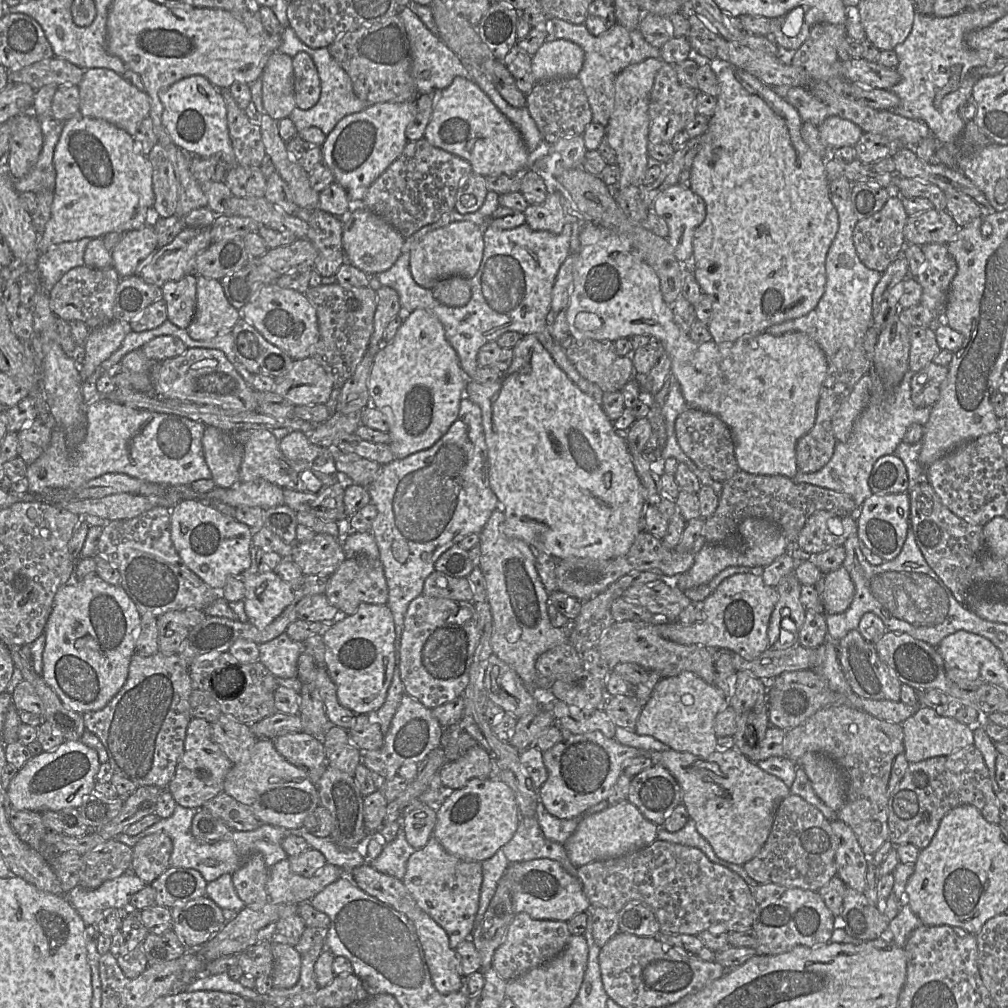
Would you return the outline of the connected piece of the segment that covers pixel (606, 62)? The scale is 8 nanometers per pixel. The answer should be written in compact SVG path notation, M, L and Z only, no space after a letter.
M559 18L546 20L548 39L565 39L579 45L584 53L584 63L578 77L584 87L592 111L592 121L606 127L614 108L614 82L617 75L631 64L636 64L647 58L660 58L660 48L649 44L641 31L636 28L627 30L620 24L615 24L602 35L591 34L583 24L573 24Z

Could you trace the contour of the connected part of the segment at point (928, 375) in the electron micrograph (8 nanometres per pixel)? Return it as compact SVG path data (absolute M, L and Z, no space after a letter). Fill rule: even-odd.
M930 362L914 374L911 381L912 401L917 407L933 407L940 398L941 385L948 366Z

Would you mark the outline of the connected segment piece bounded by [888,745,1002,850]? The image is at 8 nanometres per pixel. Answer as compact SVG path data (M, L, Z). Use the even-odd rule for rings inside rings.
M974 745L950 755L909 763L905 775L889 797L889 841L894 846L910 843L922 850L930 844L941 819L953 808L966 804L976 807L990 823L999 824L1002 819L989 770Z

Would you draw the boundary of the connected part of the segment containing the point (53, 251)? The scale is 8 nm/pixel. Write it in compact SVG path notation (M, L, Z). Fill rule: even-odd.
M82 238L53 244L38 259L40 283L42 289L49 293L53 286L70 269L84 265L84 252L92 238Z

